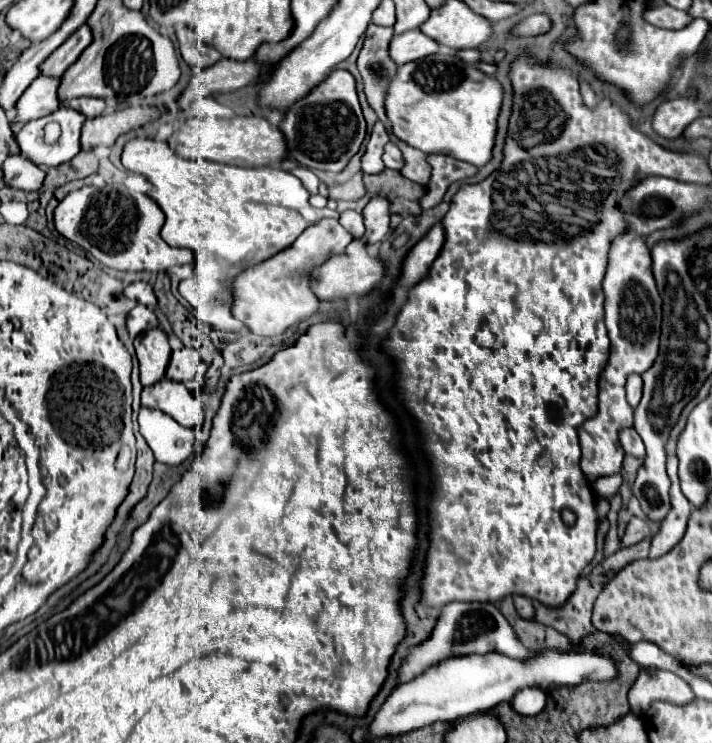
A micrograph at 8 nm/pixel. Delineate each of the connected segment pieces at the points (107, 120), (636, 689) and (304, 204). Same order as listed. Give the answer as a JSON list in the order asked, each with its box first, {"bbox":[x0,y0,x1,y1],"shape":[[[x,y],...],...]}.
[{"bbox":[81,106,159,150],"shape":[[[147,106],[137,108],[125,108],[113,114],[103,114],[93,120],[85,120],[81,130],[81,148],[93,150],[97,146],[113,146],[117,136],[125,134],[127,130],[139,128],[151,118],[155,118],[159,112]]]},{"bbox":[627,668,695,716],"shape":[[[641,668],[627,698],[629,698],[631,712],[641,716],[641,712],[645,712],[645,708],[649,708],[653,700],[665,700],[671,704],[687,704],[689,700],[695,698],[695,694],[689,688],[689,684],[673,672],[665,672],[665,670],[647,672]]]},{"bbox":[123,136,329,332],"shape":[[[137,136],[137,138],[129,140],[129,142],[125,144],[125,150],[123,150],[123,166],[125,166],[129,172],[143,174],[143,176],[153,184],[153,190],[149,190],[147,196],[153,198],[153,200],[159,204],[159,208],[165,212],[165,218],[167,218],[167,220],[165,220],[165,226],[163,226],[163,230],[161,230],[163,240],[165,240],[169,246],[191,248],[191,250],[195,252],[195,276],[193,276],[191,280],[183,280],[183,282],[179,284],[179,294],[193,306],[191,312],[195,314],[197,320],[201,320],[201,322],[205,322],[205,324],[209,324],[209,326],[213,326],[213,328],[217,328],[217,330],[223,330],[223,332],[239,332],[239,330],[243,328],[243,324],[241,324],[239,320],[235,320],[235,316],[231,314],[231,306],[233,306],[233,304],[231,304],[231,280],[235,278],[235,274],[243,272],[243,270],[249,268],[249,266],[259,264],[259,262],[265,260],[267,256],[273,256],[277,250],[287,248],[309,224],[313,224],[313,222],[329,216],[329,214],[327,214],[327,208],[317,210],[317,208],[313,208],[313,206],[309,204],[309,192],[305,190],[305,186],[301,184],[301,180],[295,178],[291,172],[285,172],[285,170],[273,168],[273,166],[269,166],[269,168],[239,168],[239,166],[217,164],[217,162],[209,162],[209,160],[185,160],[185,158],[181,158],[181,156],[175,154],[175,150],[171,148],[171,144],[169,144],[167,140],[157,140],[157,138],[147,138],[147,136]]]}]

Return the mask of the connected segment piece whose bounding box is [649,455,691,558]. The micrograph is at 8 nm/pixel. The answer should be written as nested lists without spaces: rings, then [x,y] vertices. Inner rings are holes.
[[[676,455],[667,458],[666,470],[671,481],[671,510],[669,510],[669,516],[665,516],[663,526],[657,532],[657,536],[653,536],[653,540],[651,540],[649,558],[659,558],[659,556],[667,554],[683,538],[689,514],[691,514],[691,504],[681,492]]]

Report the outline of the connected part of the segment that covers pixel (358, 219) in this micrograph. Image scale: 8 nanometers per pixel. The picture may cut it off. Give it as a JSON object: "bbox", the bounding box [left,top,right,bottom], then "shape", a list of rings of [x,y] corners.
{"bbox":[339,210,365,238],"shape":[[[345,210],[339,218],[339,222],[355,236],[355,238],[363,238],[365,236],[365,224],[363,224],[363,216],[355,210]]]}

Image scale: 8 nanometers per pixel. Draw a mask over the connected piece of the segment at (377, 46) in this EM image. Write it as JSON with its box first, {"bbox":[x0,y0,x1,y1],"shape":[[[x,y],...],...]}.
{"bbox":[357,24,397,140],"shape":[[[369,24],[361,54],[357,58],[357,68],[363,78],[363,88],[365,88],[369,106],[375,110],[379,120],[385,124],[391,140],[397,140],[397,136],[393,136],[391,132],[391,122],[385,112],[385,94],[387,94],[389,82],[397,74],[397,64],[389,56],[391,38],[393,38],[393,28]]]}

